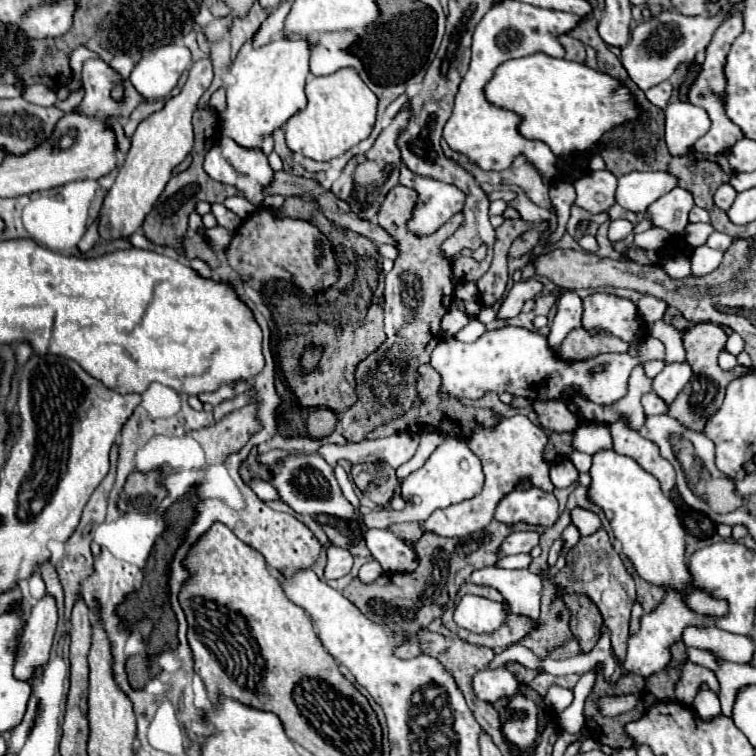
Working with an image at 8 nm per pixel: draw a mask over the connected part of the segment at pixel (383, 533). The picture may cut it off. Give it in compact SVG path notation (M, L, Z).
M368 529L364 541L386 573L412 573L418 567L416 553L388 529Z

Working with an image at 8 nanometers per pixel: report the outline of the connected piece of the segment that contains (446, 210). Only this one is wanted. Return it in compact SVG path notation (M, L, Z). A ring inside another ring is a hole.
M416 177L412 187L418 193L418 203L406 225L416 237L436 233L450 215L462 211L464 207L466 196L454 185Z

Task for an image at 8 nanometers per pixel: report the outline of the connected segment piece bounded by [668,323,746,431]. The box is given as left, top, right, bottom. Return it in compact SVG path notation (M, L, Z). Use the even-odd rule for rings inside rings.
M698 323L698 325L692 325L688 331L684 331L684 349L686 349L688 365L692 367L692 377L688 385L678 393L668 413L688 429L702 431L708 417L714 411L718 411L718 407L722 405L728 383L746 373L744 367L736 367L734 371L722 371L718 367L718 353L724 347L724 343L726 343L726 333L722 331L720 325L714 325L714 323Z

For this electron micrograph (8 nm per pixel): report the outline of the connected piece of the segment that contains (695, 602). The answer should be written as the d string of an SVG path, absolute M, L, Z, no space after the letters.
M694 591L694 593L688 593L688 605L702 613L702 615L716 615L716 617L722 617L726 613L726 603L720 601L720 599L714 599L710 597L708 593L704 591Z

